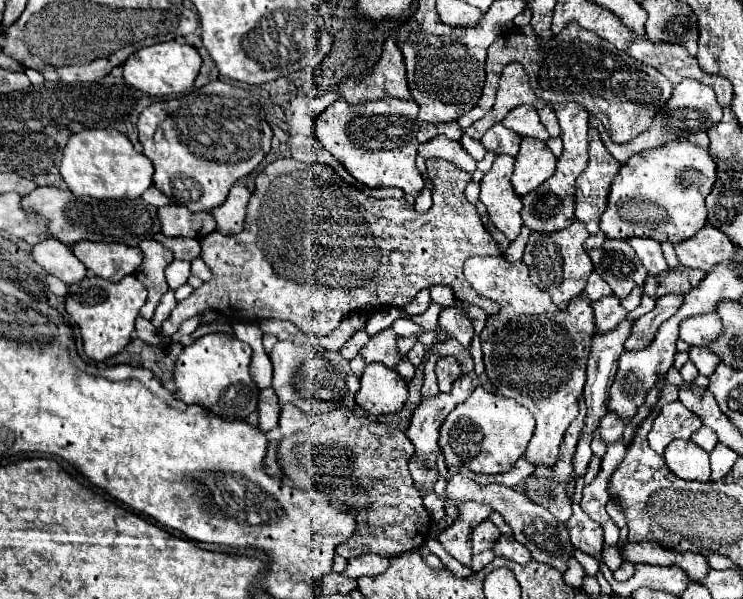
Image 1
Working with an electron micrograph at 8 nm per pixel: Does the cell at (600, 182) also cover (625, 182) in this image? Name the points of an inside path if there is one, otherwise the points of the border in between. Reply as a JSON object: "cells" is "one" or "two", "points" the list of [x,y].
{"cells":"two","points":[[607,238],[600,227],[600,221],[608,206],[608,195],[612,181],[620,172],[621,165]]}

